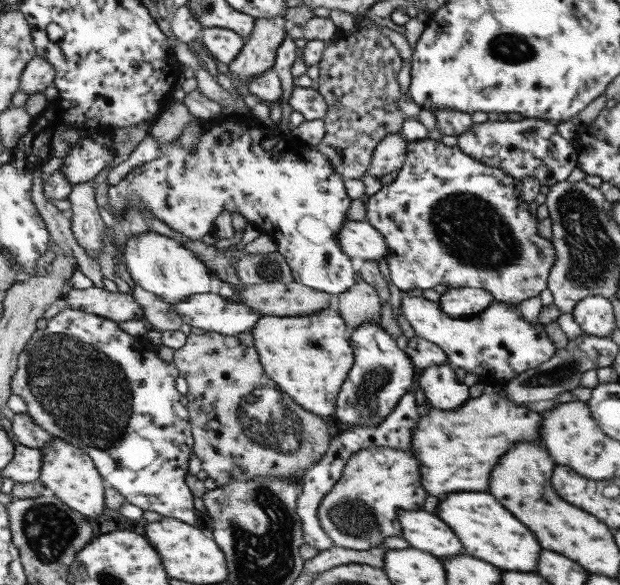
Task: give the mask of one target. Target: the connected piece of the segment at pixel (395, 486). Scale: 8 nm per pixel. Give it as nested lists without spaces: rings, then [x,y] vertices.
[[[374,446],[351,456],[346,462],[347,467],[343,469],[341,479],[331,489],[319,506],[319,520],[323,523],[323,528],[329,538],[334,541],[335,546],[365,551],[379,547],[386,537],[403,538],[403,526],[401,526],[401,511],[423,510],[425,497],[430,495],[425,491],[421,483],[421,464],[413,452],[413,447],[409,450],[399,448],[387,448]]]

